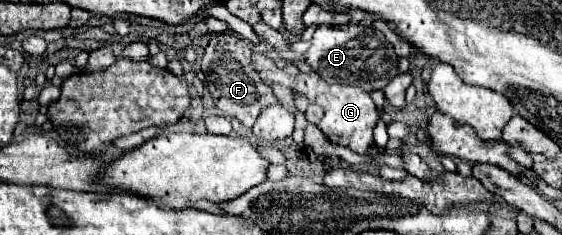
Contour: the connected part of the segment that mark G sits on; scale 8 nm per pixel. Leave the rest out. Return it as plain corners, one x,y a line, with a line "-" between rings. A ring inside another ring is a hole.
254,52
252,54
252,66
256,66
260,78
272,86
272,84
280,84
292,92
298,92
302,96
308,98
310,104
318,104
324,110
324,118
320,120
318,128
326,134
326,138
332,144
340,144
346,146
358,154
370,154
370,150
374,148
374,126
380,118
370,94
366,90
362,90
360,86
342,86
342,84
328,84
324,82
316,72
300,72
298,76
288,76
284,74
284,70
276,68
276,64
262,52

